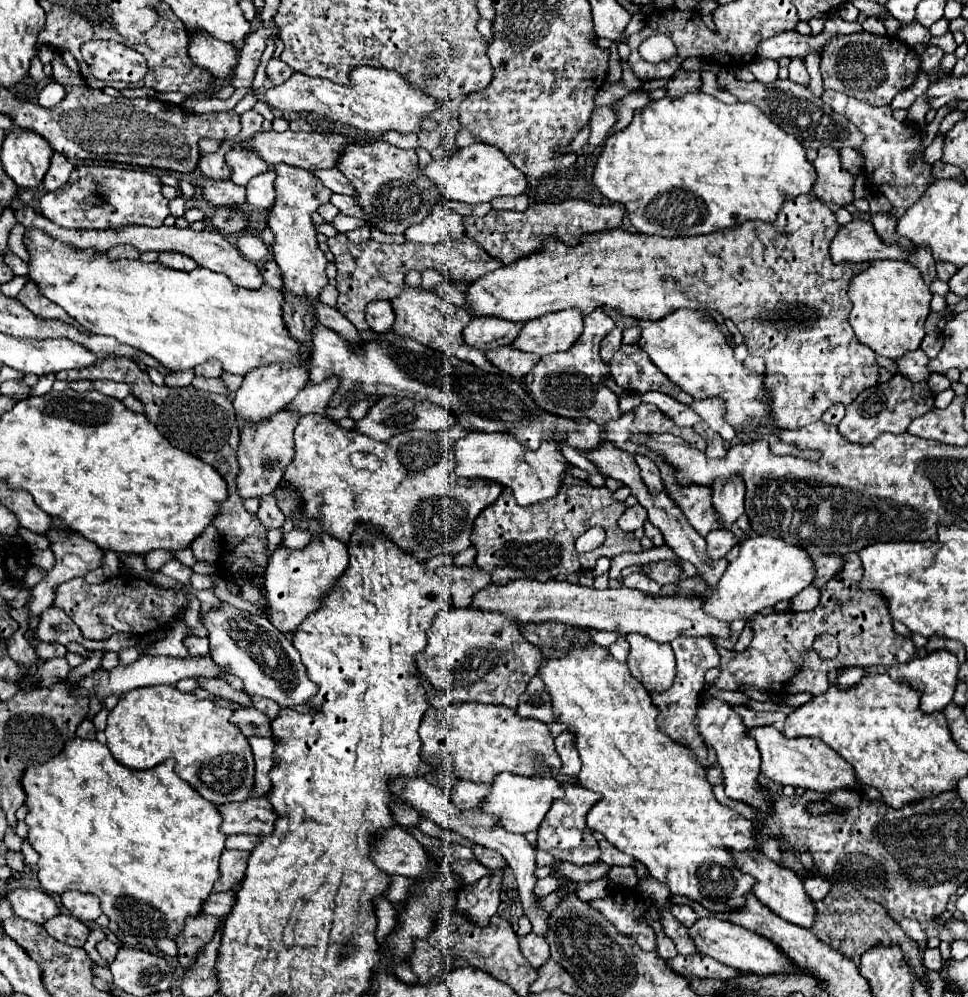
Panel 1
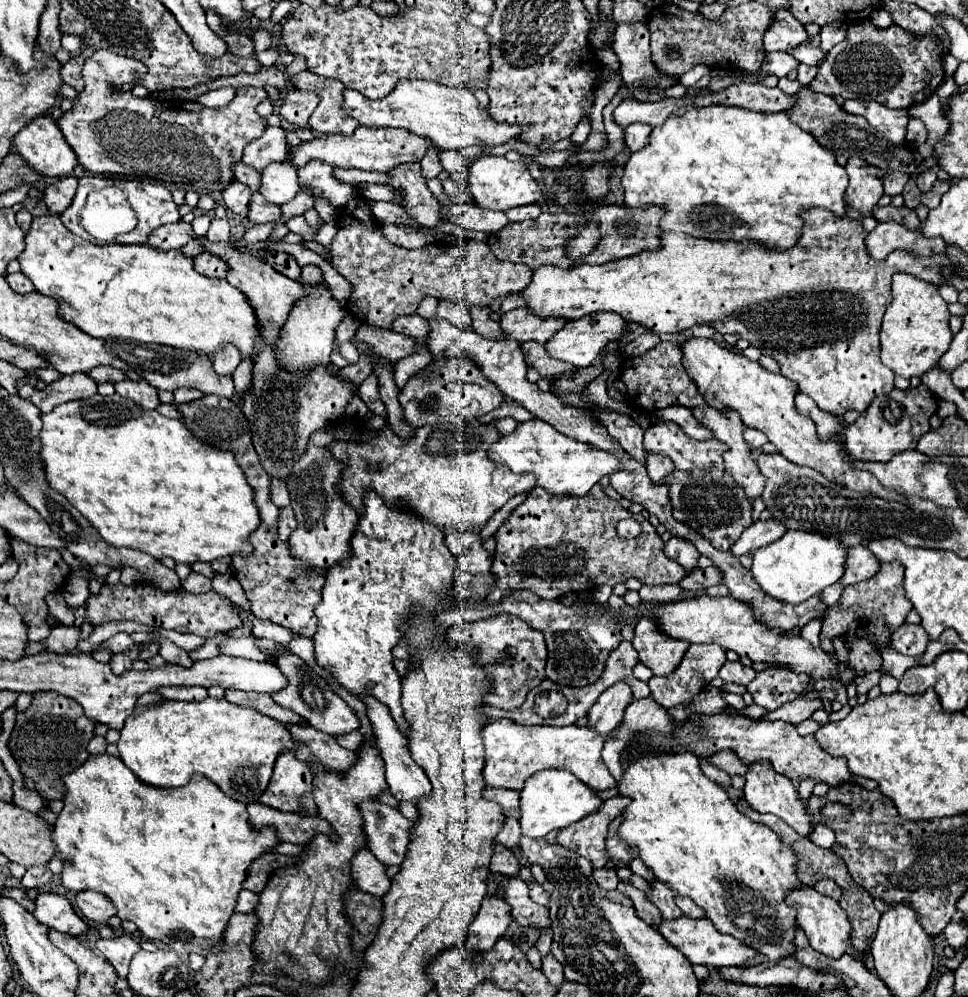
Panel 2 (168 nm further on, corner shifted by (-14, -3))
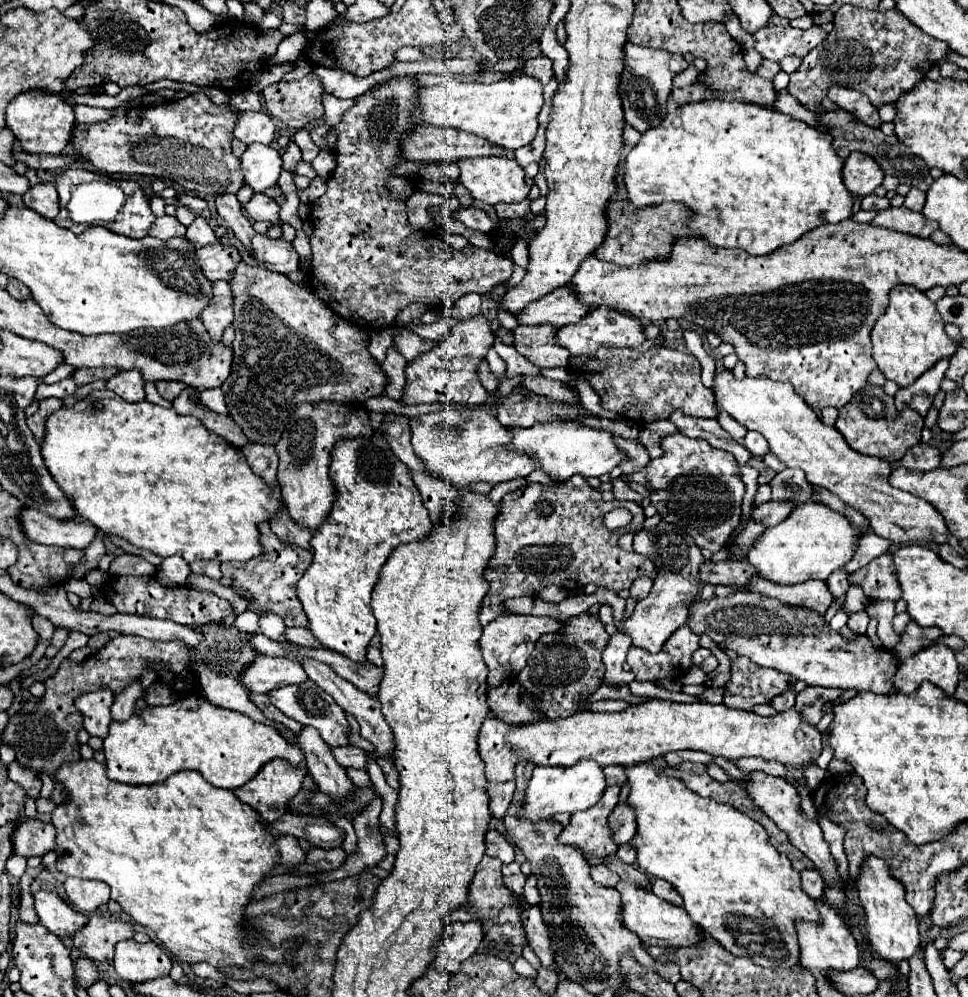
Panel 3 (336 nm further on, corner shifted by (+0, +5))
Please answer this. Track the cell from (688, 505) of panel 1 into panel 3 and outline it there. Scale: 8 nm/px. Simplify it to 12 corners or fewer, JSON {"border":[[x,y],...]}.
{"border":[[682,433],[628,479],[720,551],[742,515],[734,455]]}

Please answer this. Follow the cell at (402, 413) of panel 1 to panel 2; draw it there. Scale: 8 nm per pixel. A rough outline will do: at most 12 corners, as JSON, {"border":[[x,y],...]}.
{"border":[[432,361],[398,399],[412,427],[474,421],[502,393],[472,361]]}

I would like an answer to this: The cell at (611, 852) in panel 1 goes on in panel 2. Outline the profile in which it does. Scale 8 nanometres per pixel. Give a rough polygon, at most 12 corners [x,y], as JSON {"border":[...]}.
{"border":[[618,837],[606,841],[606,867],[630,863],[636,851]]}

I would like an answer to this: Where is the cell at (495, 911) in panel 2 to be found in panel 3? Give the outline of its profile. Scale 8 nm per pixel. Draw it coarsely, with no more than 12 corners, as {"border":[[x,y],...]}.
{"border":[[482,925],[444,927],[432,967],[460,971],[482,941]]}

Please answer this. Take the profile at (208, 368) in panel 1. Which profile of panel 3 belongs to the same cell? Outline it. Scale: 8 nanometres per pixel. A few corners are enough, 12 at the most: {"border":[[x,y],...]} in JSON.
{"border":[[214,281],[214,297],[200,315],[208,333],[220,339],[234,319],[228,281]]}

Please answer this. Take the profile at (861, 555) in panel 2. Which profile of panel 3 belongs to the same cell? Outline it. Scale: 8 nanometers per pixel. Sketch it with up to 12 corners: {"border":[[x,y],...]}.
{"border":[[868,531],[860,539],[860,547],[852,561],[844,565],[854,573],[872,559],[888,553],[890,541]]}

